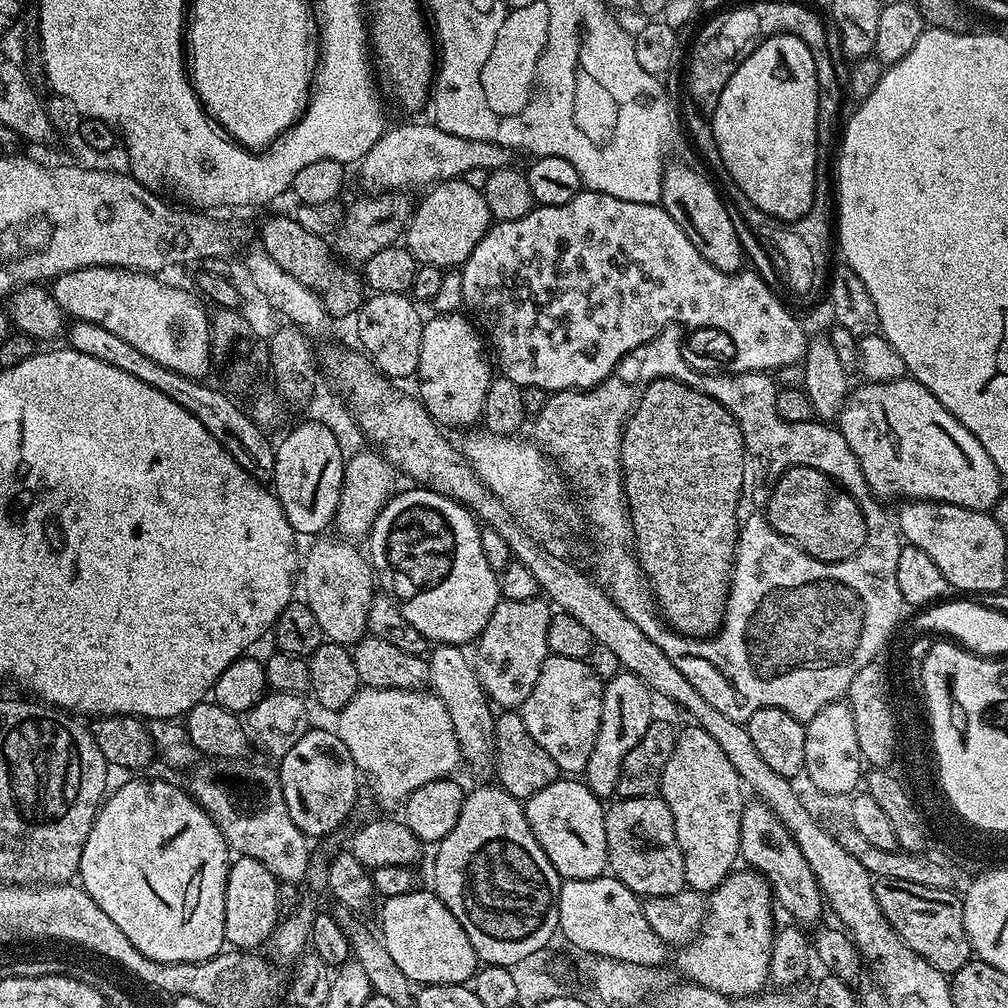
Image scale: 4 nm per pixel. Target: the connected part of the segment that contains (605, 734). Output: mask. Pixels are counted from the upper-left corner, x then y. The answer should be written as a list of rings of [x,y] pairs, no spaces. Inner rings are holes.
[[[622,670],[613,680],[604,684],[602,716],[598,722],[598,734],[590,750],[590,760],[586,762],[582,773],[588,788],[596,796],[607,798],[608,795],[611,797],[615,793],[622,758],[630,750],[634,750],[638,738],[646,734],[646,730],[654,719],[652,700],[654,701],[652,689],[633,672]]]

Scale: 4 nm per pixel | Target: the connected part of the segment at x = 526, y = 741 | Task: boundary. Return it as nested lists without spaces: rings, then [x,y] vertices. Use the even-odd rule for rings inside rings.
[[[504,710],[495,717],[490,760],[491,763],[496,763],[495,783],[521,802],[538,794],[538,790],[546,790],[546,786],[562,776],[554,758],[550,758],[550,754],[546,754],[546,750],[542,750],[542,746],[534,742],[530,730],[526,730],[523,715],[516,710]]]

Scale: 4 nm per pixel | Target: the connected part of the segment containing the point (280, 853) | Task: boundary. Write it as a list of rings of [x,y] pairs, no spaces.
[[[216,758],[211,762],[197,763],[191,769],[193,772],[188,784],[186,783],[187,791],[202,806],[202,810],[206,810],[206,814],[218,826],[218,830],[224,835],[224,841],[236,856],[249,856],[262,862],[262,866],[266,866],[266,870],[270,870],[270,874],[274,874],[277,881],[300,882],[308,872],[309,837],[300,832],[298,826],[294,826],[290,812],[286,810],[279,775],[273,769],[271,772],[264,764],[247,764],[246,761],[244,758]]]

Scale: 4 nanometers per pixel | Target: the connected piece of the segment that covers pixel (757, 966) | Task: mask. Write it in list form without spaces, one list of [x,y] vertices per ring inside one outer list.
[[[755,870],[748,872],[733,871],[710,893],[710,924],[712,929],[701,931],[691,943],[683,945],[680,968],[693,984],[722,994],[723,996],[759,996],[769,983],[768,967],[772,949],[772,908],[774,897],[767,880]]]

